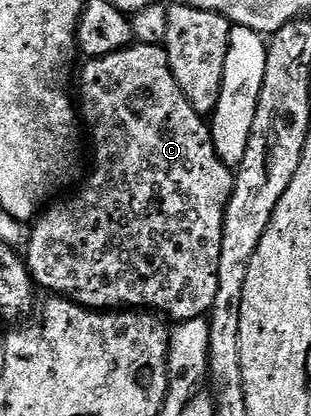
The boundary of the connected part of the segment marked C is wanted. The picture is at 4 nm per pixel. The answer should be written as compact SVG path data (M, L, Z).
M131 45L123 47L121 51L113 51L111 55L91 58L86 64L88 64L87 67L82 71L80 115L88 128L89 138L90 135L94 138L94 176L87 181L86 188L79 195L74 195L71 199L64 200L63 203L55 202L47 206L33 220L28 231L28 242L25 244L26 251L24 250L30 277L41 290L43 287L44 290L50 291L46 293L53 293L58 297L69 297L73 303L79 303L81 307L149 309L171 320L172 318L187 319L187 321L201 319L216 301L216 285L220 277L222 226L226 220L226 203L230 199L230 192L234 189L234 175L231 168L227 167L216 153L214 136L207 120L198 115L196 109L192 109L192 105L188 105L188 97L184 97L180 85L176 85L176 77L170 68L165 46Z

